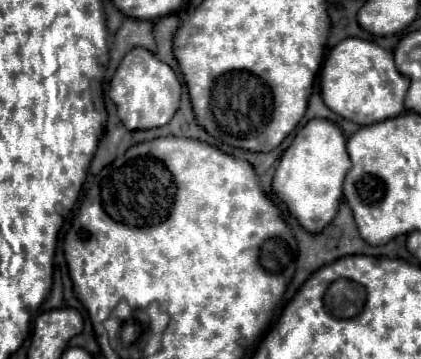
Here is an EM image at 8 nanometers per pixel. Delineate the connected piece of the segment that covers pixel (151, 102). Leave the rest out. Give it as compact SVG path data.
M131 49L121 65L117 67L113 79L111 79L111 91L109 91L111 101L117 105L119 119L123 125L131 131L135 129L153 129L169 123L179 109L179 97L181 97L181 83L175 75L175 71L159 61L153 53L147 49Z

